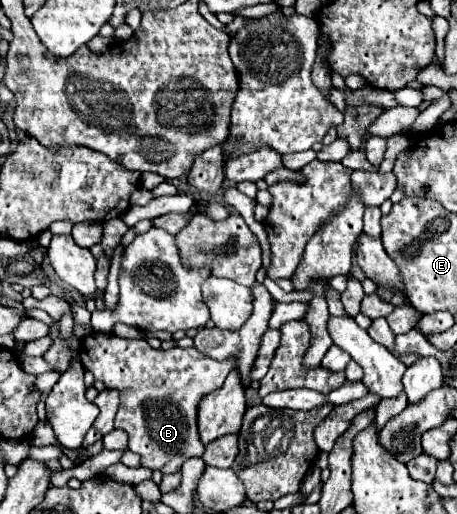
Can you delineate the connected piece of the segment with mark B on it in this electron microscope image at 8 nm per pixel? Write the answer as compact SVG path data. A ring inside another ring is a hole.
M92 333L84 337L80 359L84 369L90 371L96 381L102 381L106 387L120 391L120 409L114 421L114 429L126 431L128 451L136 451L142 457L140 467L160 469L162 473L178 473L186 459L202 457L204 445L198 437L198 427L196 427L198 403L208 393L220 389L228 373L238 367L238 361L234 357L216 361L202 355L194 347L190 349L172 347L168 351L152 349L144 339L118 339L114 333Z

